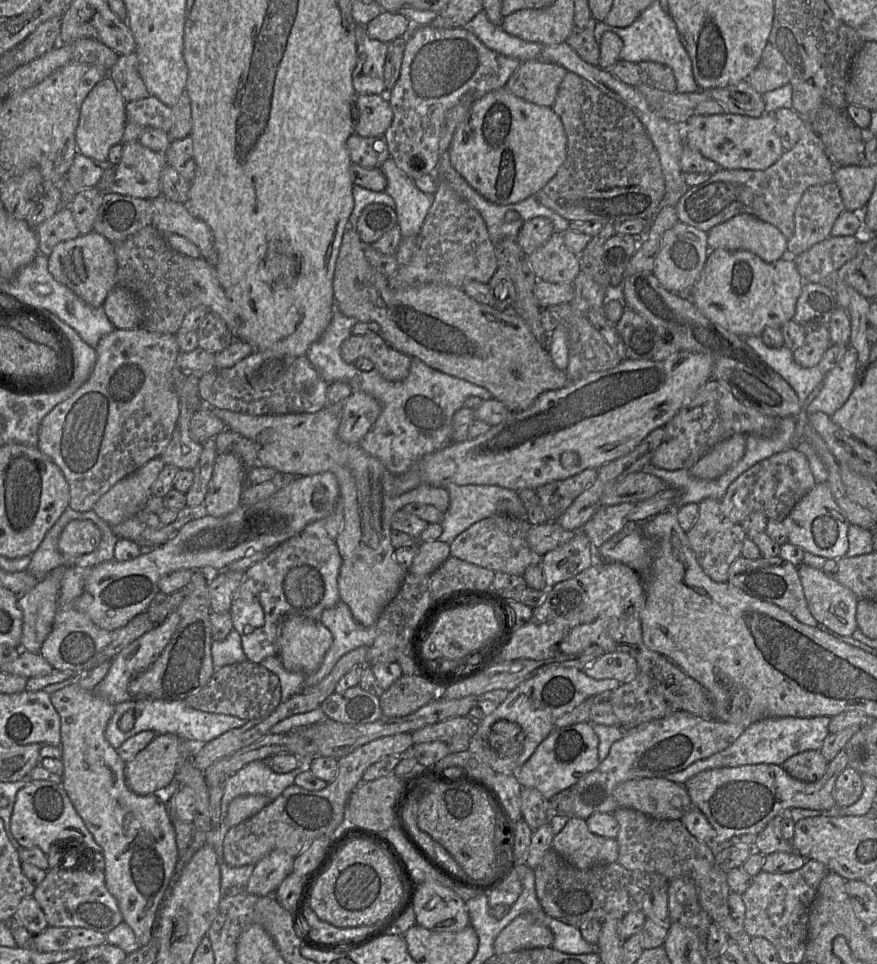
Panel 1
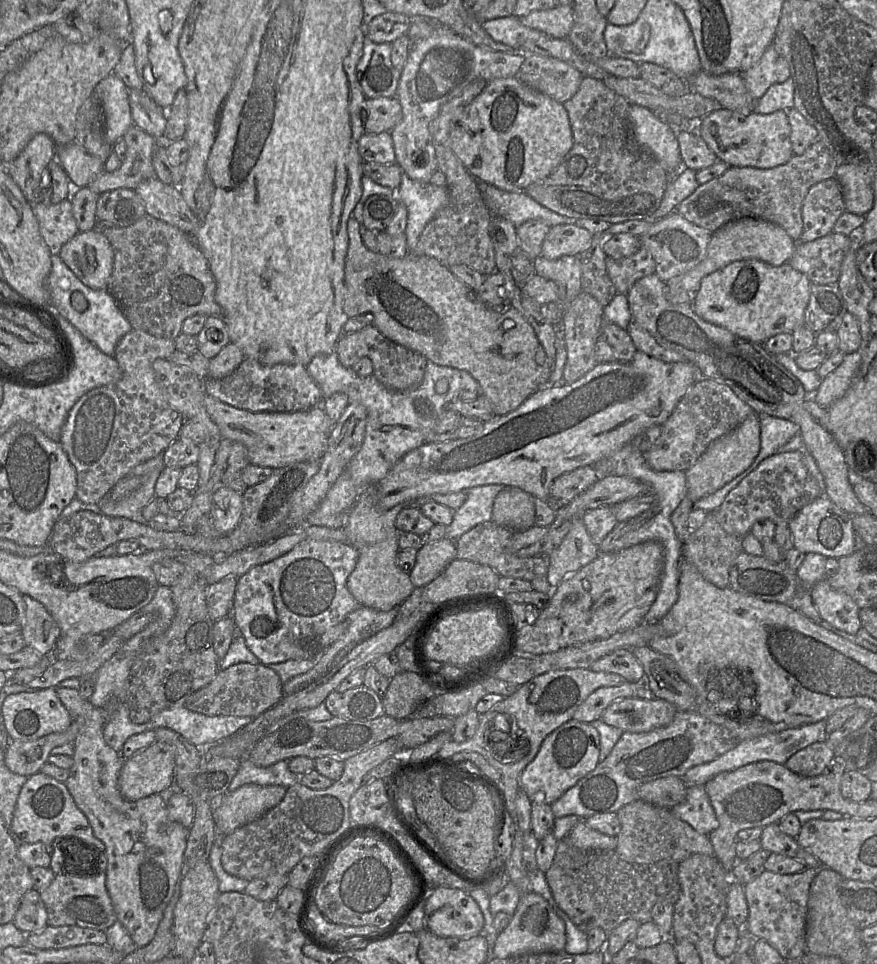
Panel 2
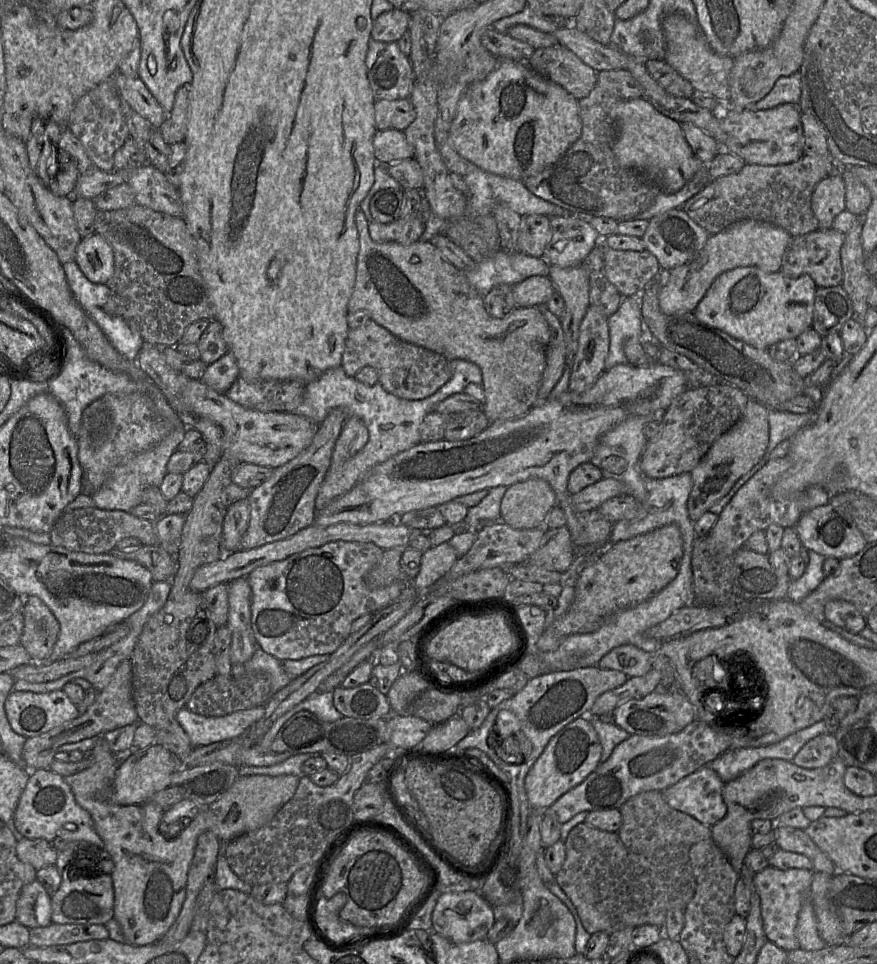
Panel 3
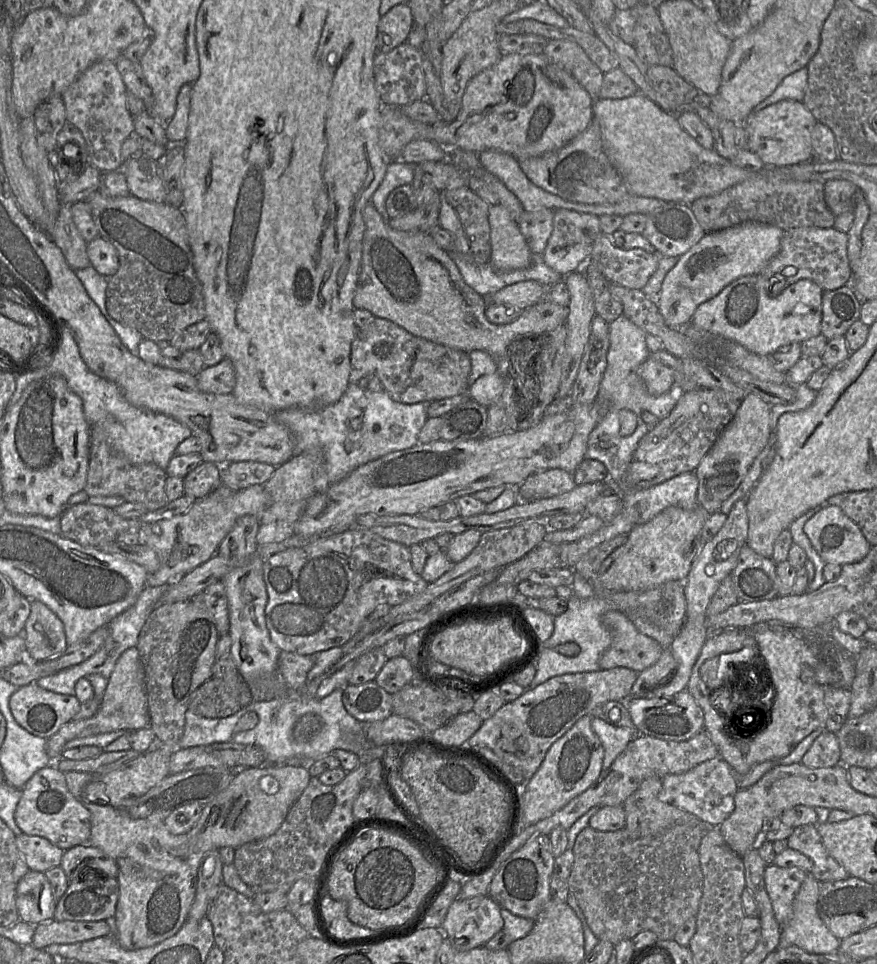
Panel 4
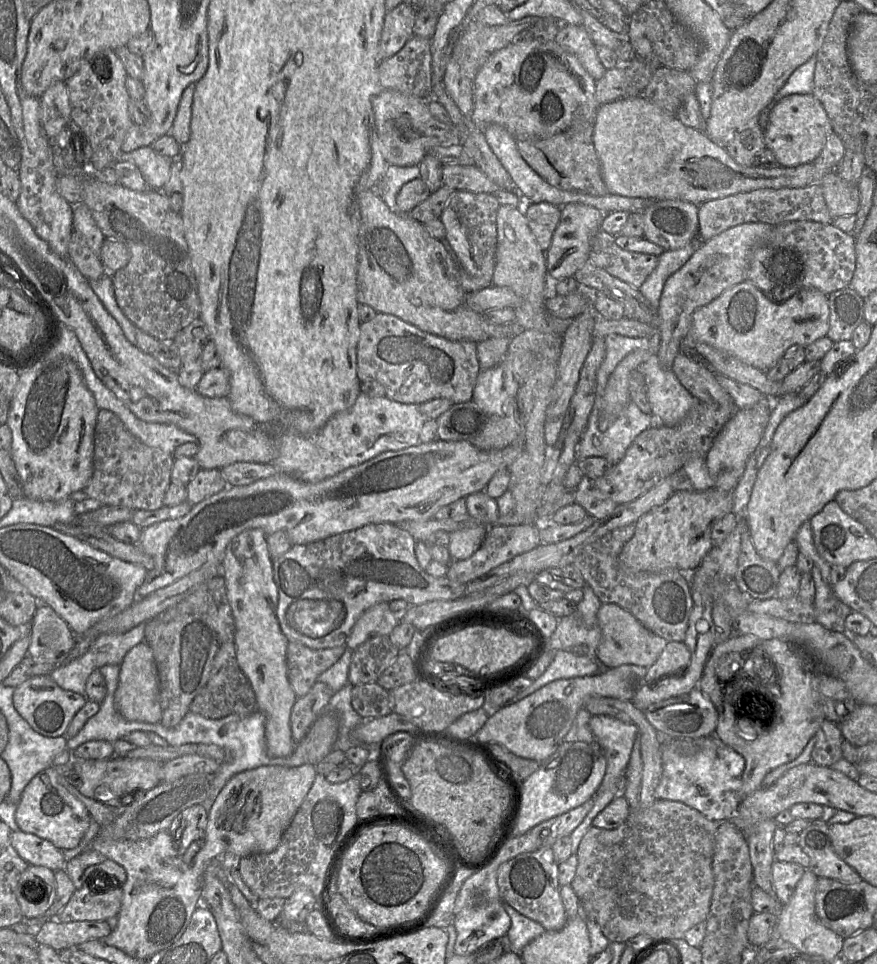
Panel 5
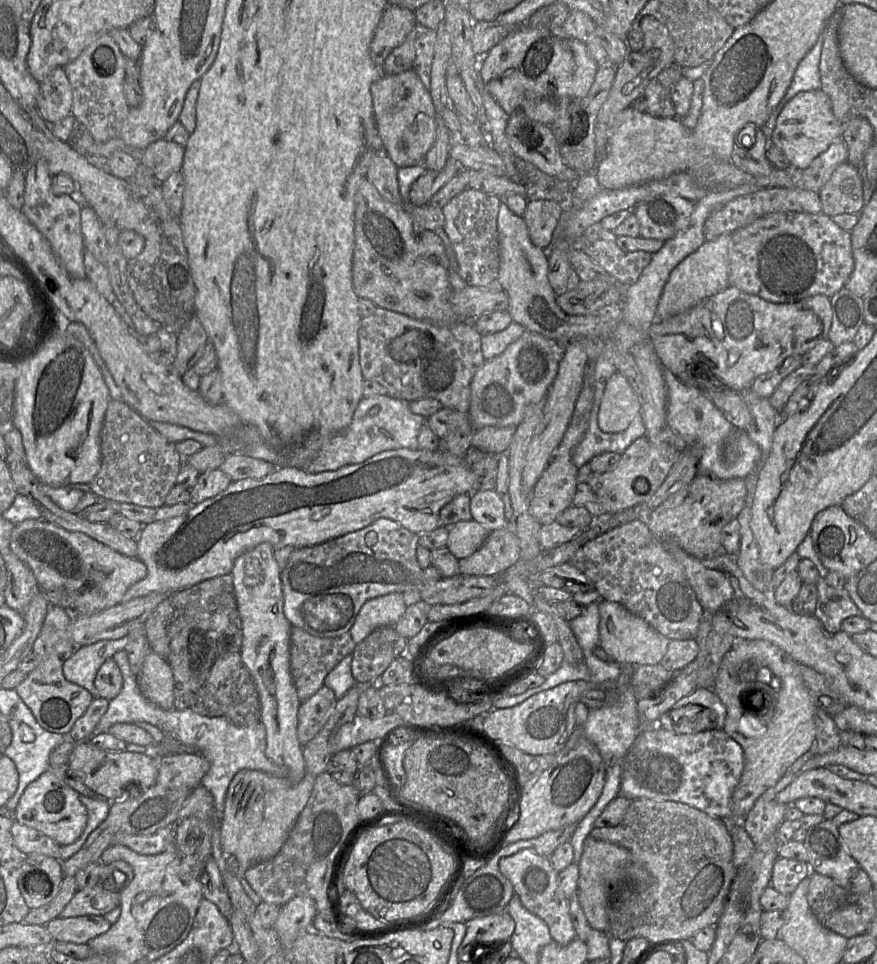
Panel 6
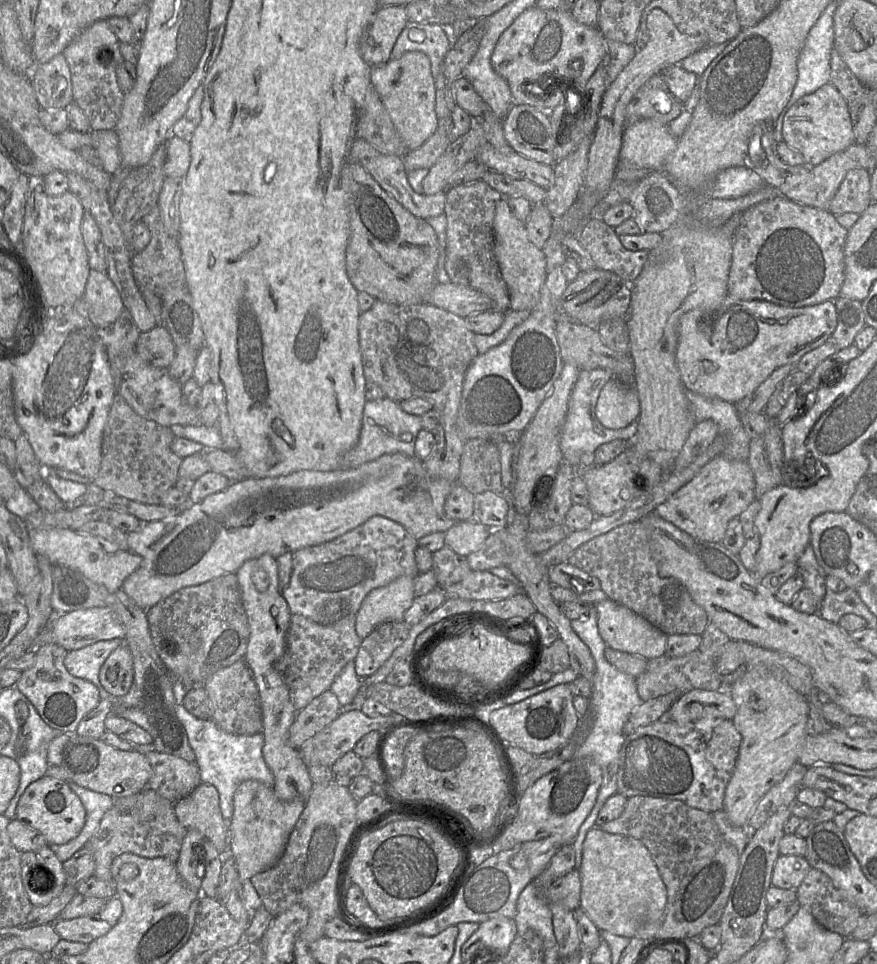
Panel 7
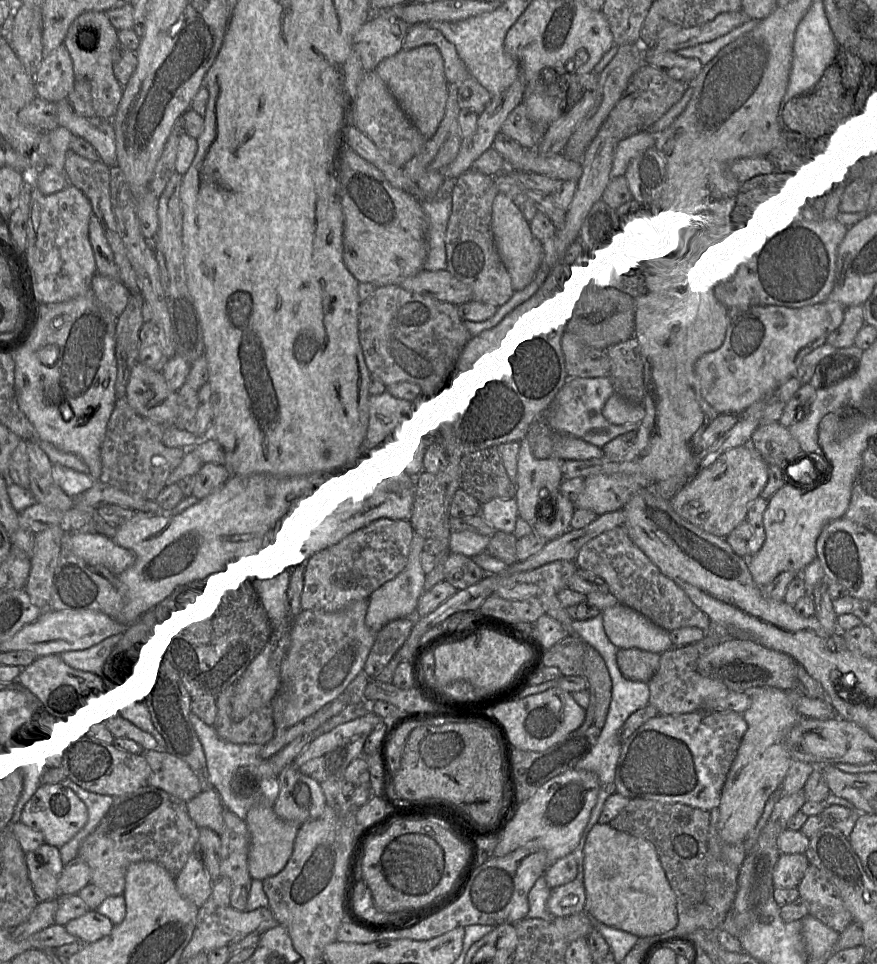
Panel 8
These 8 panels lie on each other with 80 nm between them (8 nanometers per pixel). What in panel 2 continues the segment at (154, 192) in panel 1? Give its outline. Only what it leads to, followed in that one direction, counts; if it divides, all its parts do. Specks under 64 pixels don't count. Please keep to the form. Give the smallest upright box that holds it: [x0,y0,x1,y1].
[87,124,157,195]

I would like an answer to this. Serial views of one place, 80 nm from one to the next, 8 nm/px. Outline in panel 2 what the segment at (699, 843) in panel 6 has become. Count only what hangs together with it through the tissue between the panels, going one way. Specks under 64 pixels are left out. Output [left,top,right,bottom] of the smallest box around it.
[544,835,681,933]

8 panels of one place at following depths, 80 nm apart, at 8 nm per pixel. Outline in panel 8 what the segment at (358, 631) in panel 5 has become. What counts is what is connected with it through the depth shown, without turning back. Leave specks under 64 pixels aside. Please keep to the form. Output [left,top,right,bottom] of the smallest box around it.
[365,529,426,631]

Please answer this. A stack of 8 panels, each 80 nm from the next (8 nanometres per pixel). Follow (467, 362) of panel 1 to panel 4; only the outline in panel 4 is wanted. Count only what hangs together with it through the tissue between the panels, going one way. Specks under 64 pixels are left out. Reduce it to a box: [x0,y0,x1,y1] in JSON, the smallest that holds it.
[353,201,569,437]

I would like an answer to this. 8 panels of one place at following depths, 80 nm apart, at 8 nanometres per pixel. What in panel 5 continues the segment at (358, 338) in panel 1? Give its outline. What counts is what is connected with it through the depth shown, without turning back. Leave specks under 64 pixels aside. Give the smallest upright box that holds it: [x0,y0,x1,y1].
[357,313,480,404]

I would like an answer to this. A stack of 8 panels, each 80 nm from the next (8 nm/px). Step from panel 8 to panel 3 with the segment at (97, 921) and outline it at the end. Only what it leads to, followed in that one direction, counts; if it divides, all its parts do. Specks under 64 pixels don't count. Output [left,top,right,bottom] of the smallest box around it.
[29,924,109,947]

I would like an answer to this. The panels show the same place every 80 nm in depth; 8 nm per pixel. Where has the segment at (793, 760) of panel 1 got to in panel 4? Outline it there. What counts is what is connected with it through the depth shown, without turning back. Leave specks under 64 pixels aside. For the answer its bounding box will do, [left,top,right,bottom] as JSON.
[800,730,840,768]

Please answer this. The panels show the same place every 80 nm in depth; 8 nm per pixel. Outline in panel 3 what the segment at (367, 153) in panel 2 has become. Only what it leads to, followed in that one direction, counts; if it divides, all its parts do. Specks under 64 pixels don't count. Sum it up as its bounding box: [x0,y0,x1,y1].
[373,130,413,165]

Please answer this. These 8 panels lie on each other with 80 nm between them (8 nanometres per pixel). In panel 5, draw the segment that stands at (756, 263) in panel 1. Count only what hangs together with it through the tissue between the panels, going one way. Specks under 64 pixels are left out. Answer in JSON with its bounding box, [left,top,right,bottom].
[682,281,829,372]

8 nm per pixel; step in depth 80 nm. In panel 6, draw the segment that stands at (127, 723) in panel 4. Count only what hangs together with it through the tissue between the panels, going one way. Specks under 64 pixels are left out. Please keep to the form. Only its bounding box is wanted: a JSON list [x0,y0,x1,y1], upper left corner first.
[137,650,173,710]

